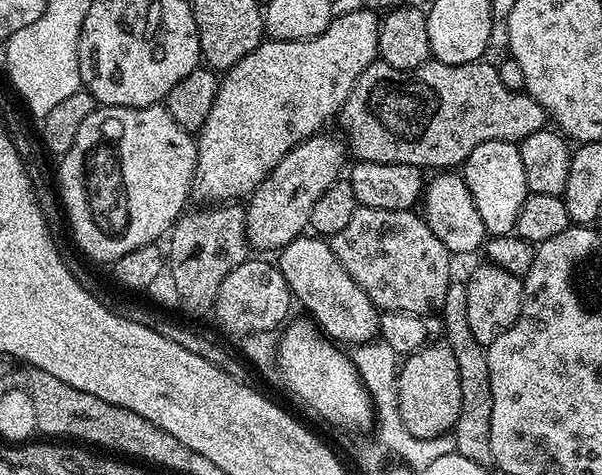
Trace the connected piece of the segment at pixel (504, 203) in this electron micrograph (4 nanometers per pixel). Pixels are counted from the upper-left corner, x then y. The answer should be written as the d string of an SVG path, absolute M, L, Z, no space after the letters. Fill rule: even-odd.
M483 141L483 145L475 145L465 158L463 174L467 189L471 189L471 201L475 201L475 209L479 209L479 217L483 217L483 225L490 236L510 235L517 229L517 218L523 201L531 194L527 185L527 173L523 173L523 157L520 146L507 141Z

